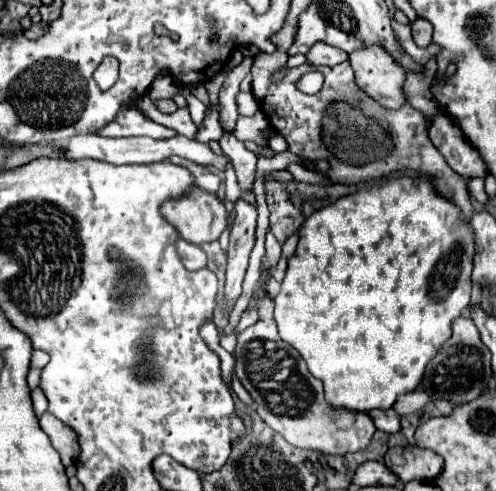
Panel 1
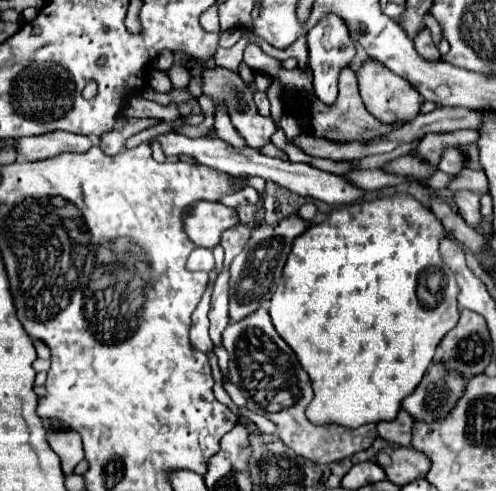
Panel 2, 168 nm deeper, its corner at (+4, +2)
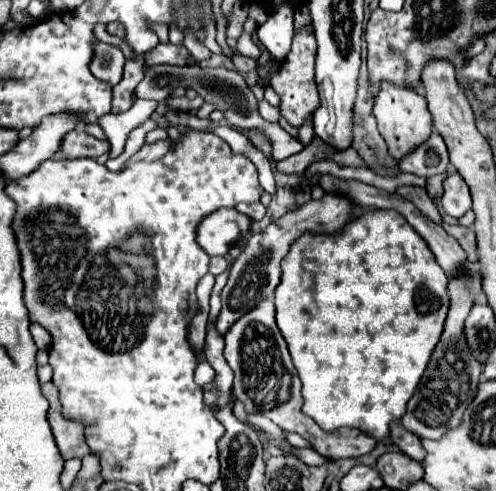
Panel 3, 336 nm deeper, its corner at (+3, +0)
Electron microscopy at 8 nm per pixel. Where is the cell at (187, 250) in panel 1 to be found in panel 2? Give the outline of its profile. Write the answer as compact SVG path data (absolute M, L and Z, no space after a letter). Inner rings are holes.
M196 248L188 258L188 270L204 270L210 272L214 268L214 256L208 248Z

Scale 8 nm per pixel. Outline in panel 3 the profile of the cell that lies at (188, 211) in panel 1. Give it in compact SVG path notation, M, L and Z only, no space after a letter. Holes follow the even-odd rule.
M221 208L201 220L197 228L197 244L209 256L225 256L231 244L241 240L251 228L251 220L235 208Z

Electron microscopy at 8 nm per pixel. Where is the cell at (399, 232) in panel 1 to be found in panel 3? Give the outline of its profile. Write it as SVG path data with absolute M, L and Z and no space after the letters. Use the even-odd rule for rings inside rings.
M369 210L363 216L351 220L351 224L347 224L345 228L341 228L339 232L333 234L315 234L315 232L307 232L303 234L289 250L289 254L283 258L283 276L281 276L281 284L275 288L275 306L277 306L277 326L289 346L293 364L299 372L299 378L303 382L303 414L313 418L325 432L335 432L339 428L359 428L365 432L371 432L371 436L375 436L377 440L383 440L389 436L389 422L391 420L399 420L405 412L405 404L407 400L413 396L415 386L419 384L431 354L443 334L443 324L449 312L449 292L447 292L447 284L449 284L449 276L443 272L443 268L435 262L433 252L429 250L427 242L407 224L407 220L393 212L393 210Z

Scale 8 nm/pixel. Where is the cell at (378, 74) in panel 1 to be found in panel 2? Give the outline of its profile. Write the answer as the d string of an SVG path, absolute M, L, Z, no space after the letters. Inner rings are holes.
M368 60L362 64L362 68L356 72L358 76L358 88L360 88L360 96L368 108L368 112L378 118L384 124L392 124L392 122L408 122L414 120L420 114L420 106L424 102L424 98L414 90L414 86L410 86L404 78L398 78L394 72L386 70L386 66L382 66L380 62Z

